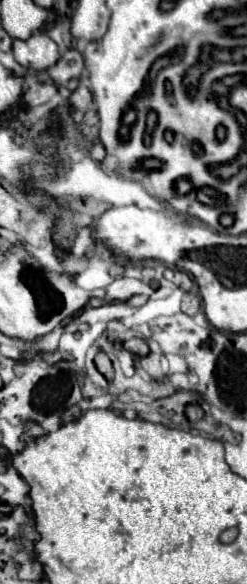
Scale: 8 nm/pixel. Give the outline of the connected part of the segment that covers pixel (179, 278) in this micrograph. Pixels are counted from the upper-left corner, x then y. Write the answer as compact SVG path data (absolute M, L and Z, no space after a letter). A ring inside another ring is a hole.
M166 268L164 278L166 278L166 280L170 280L172 284L180 286L180 288L182 288L182 290L186 290L186 292L192 292L192 290L194 290L194 282L190 280L190 276L188 276L186 272L178 272L178 270Z

